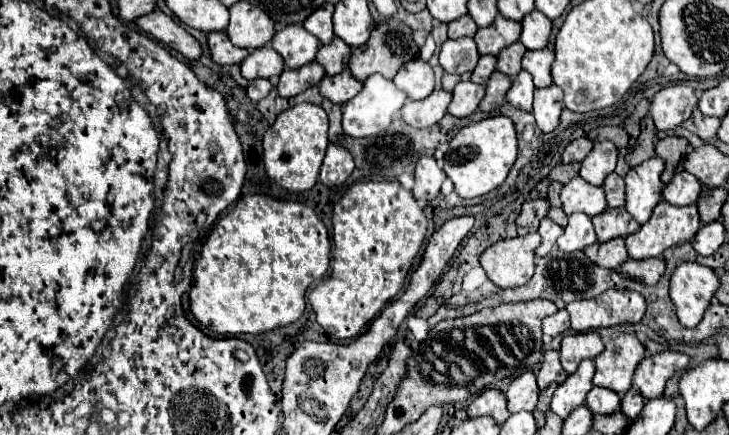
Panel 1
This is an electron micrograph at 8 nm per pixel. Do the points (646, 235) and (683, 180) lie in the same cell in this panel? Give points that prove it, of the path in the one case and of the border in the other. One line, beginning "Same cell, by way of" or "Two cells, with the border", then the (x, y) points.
Two cells, with the border (663, 198), (666, 201), (668, 201), (668, 203), (677, 206), (695, 204)

